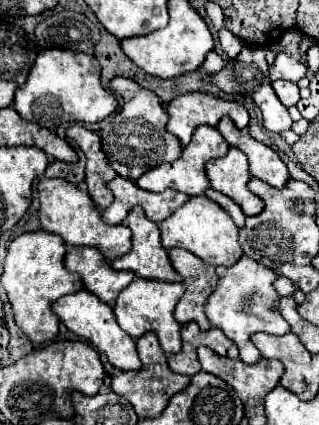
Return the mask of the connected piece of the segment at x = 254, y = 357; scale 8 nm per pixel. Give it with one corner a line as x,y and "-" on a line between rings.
242,255
238,263
232,267
216,267
216,273
220,277
216,291
206,301
206,315
208,321
222,329
240,349
240,359
244,363
256,363
260,359
260,351
252,345
250,335
256,331
264,331
270,335
284,335
290,331
290,325
278,315
276,305
280,295
274,291
272,281
278,277
274,269
254,261
248,255

